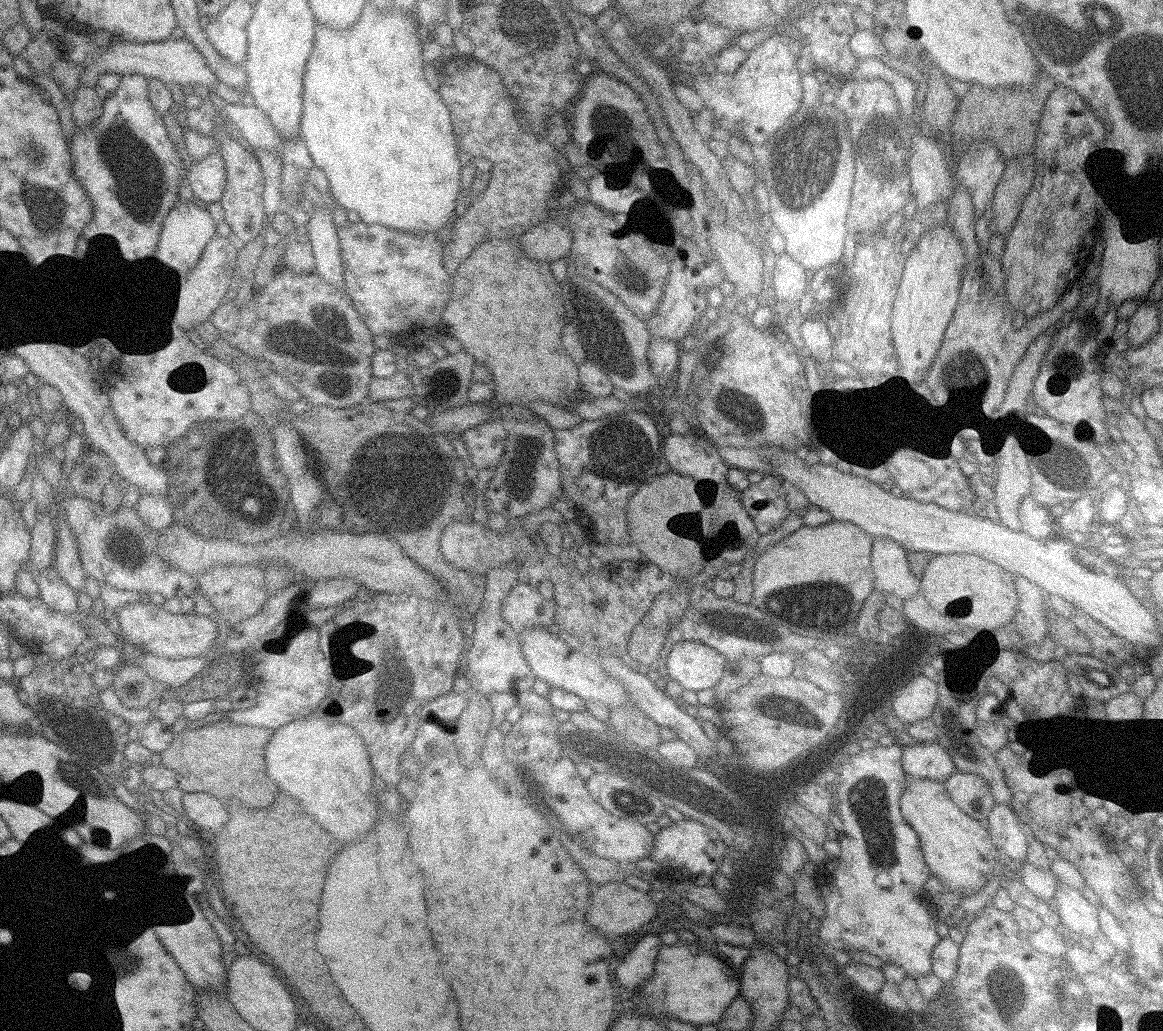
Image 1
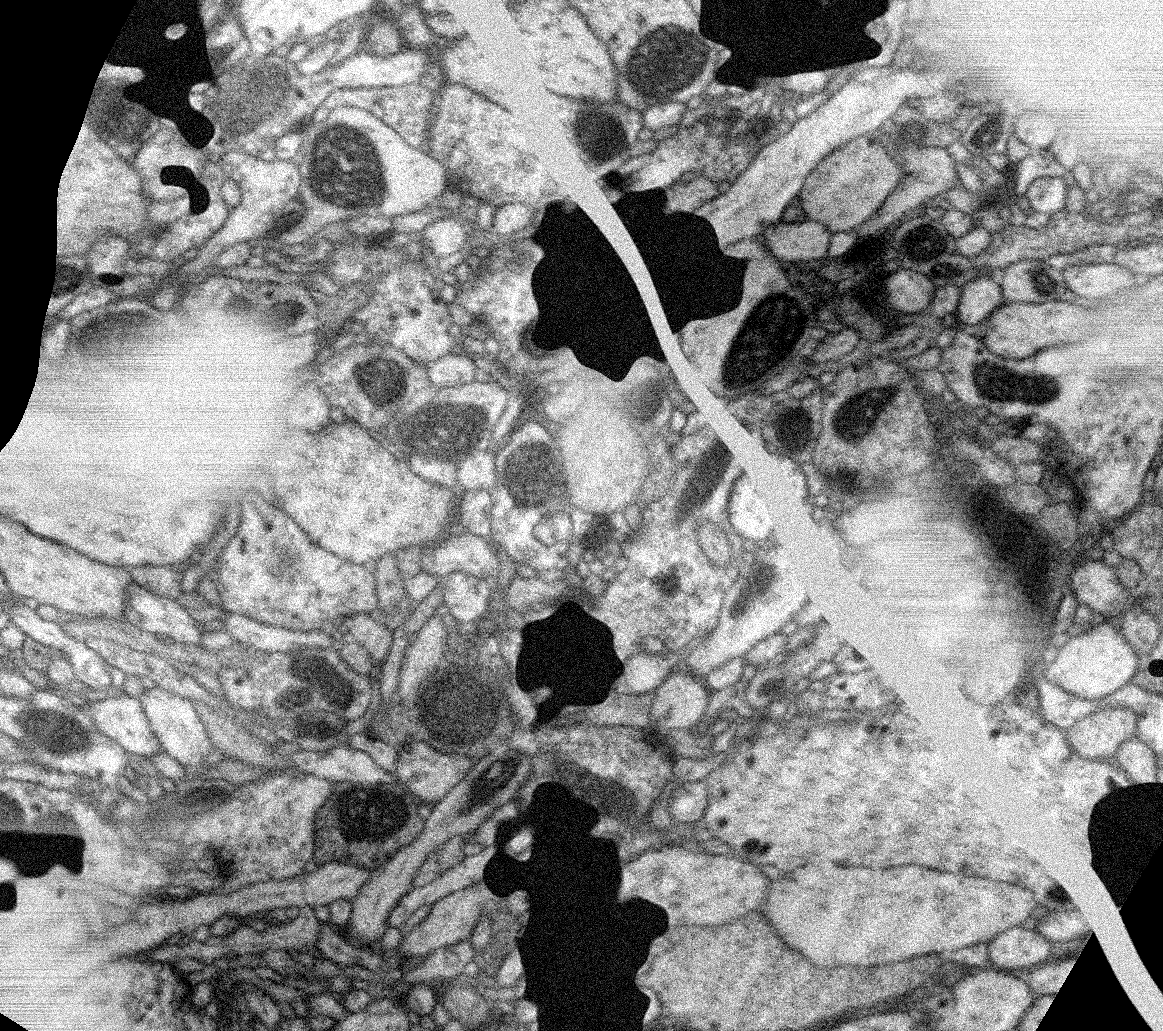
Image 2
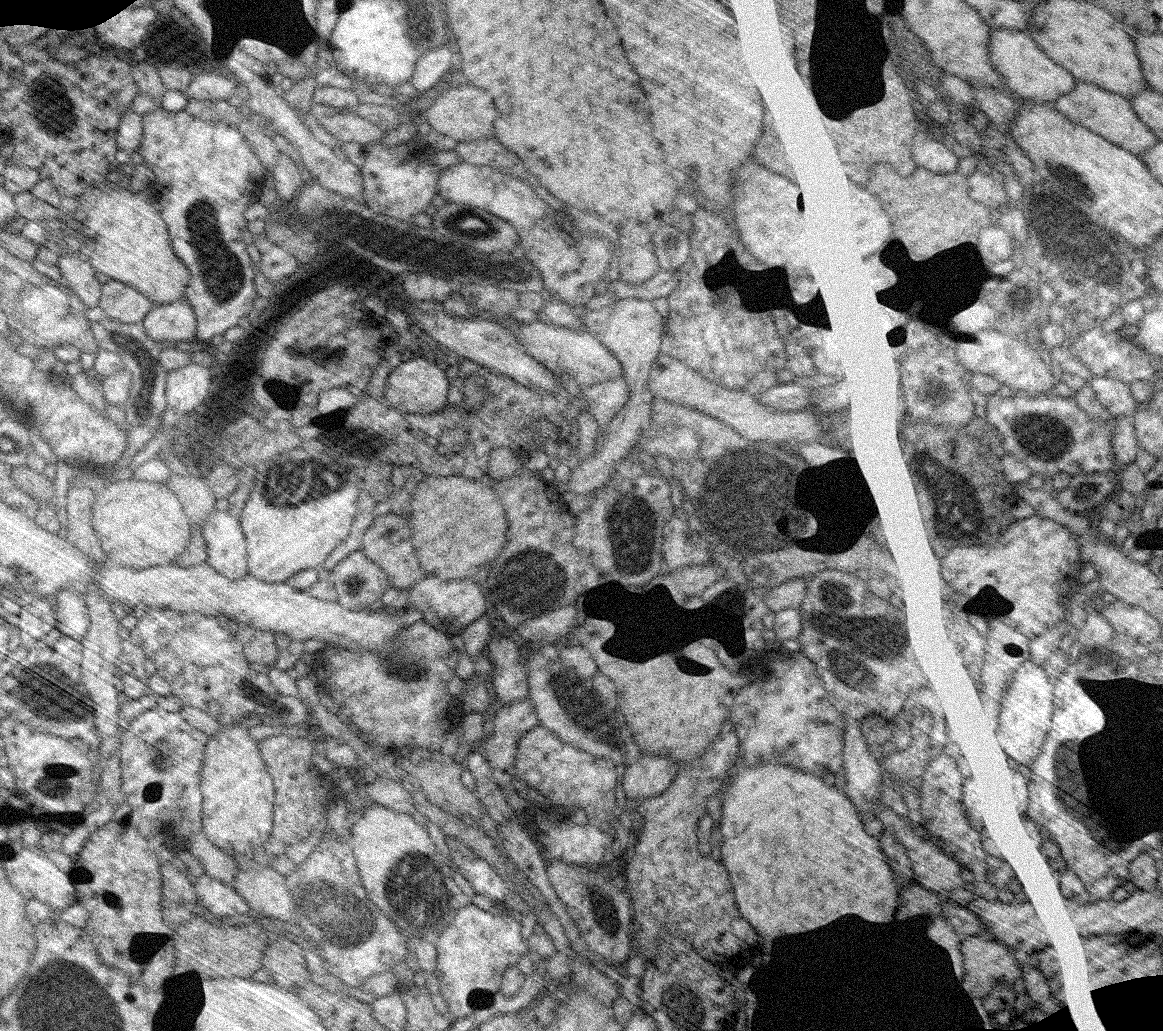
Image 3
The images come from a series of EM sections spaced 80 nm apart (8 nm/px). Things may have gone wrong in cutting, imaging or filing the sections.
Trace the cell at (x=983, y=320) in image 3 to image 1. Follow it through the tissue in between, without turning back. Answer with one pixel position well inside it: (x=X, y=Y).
(x=173, y=673)

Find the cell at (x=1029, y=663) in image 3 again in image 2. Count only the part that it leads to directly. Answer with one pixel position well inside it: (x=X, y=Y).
(x=123, y=720)

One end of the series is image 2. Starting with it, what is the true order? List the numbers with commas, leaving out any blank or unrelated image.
2, 1, 3

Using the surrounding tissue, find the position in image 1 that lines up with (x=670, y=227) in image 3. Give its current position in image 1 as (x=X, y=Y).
(x=433, y=768)

